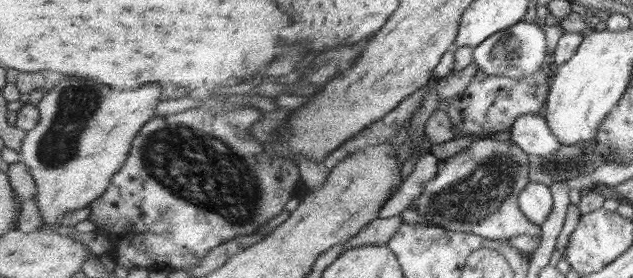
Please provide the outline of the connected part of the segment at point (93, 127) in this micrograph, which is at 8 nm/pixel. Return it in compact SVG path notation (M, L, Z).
M75 76L46 93L38 106L42 112L41 122L33 130L28 131L21 153L22 162L32 172L38 184L39 195L35 201L45 222L39 230L53 232L61 228L63 220L71 212L89 207L105 195L105 192L114 184L115 176L127 163L139 133L151 119L155 118L157 107L161 103L159 100L165 99L161 98L161 94L163 94L163 88L159 84L147 84L147 88L141 88L141 90L123 92L123 90L113 90L99 82L89 82L83 78L79 80Z

